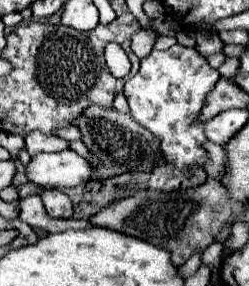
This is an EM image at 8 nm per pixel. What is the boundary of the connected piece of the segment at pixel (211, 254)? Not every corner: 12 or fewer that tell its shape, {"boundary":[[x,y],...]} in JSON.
{"boundary":[[213,242],[202,255],[202,264],[221,267],[224,242]]}

